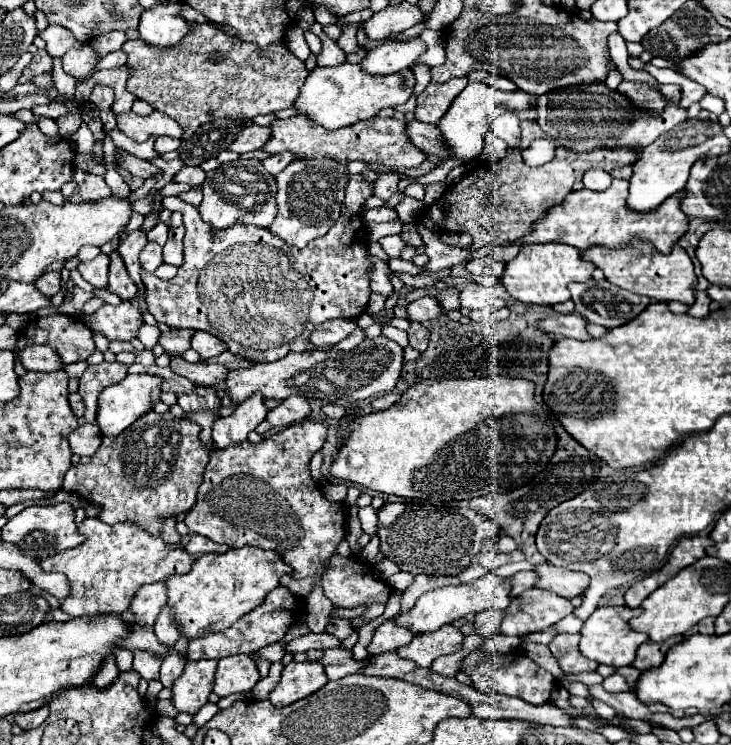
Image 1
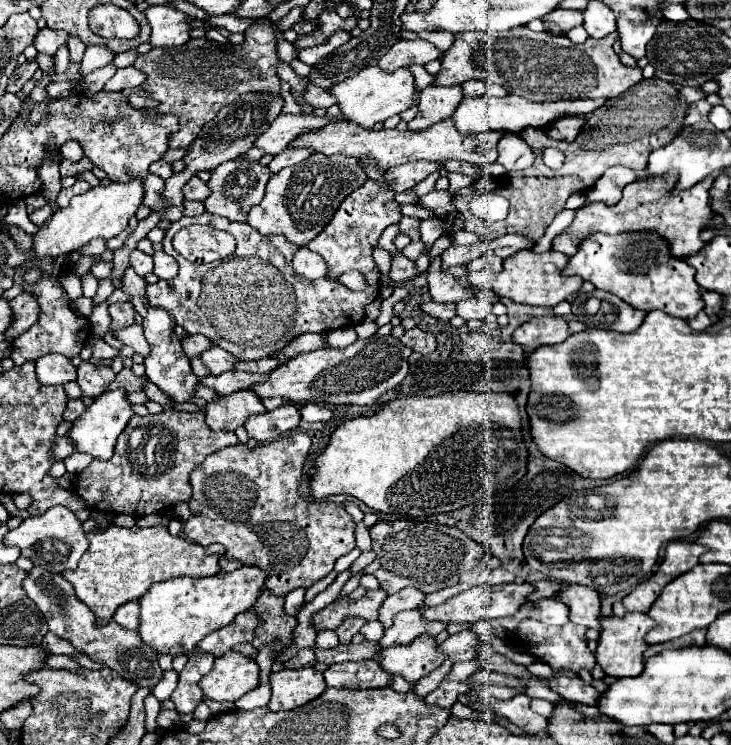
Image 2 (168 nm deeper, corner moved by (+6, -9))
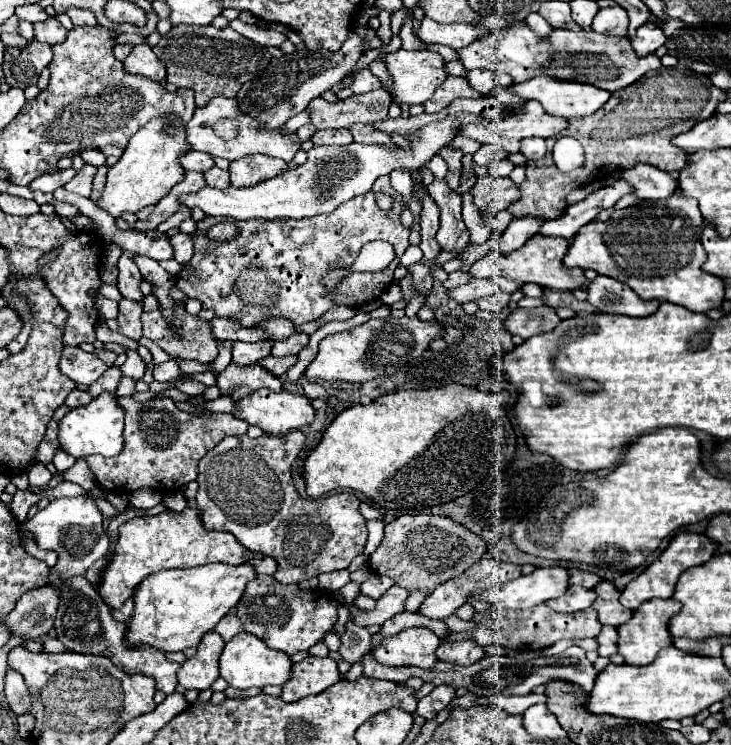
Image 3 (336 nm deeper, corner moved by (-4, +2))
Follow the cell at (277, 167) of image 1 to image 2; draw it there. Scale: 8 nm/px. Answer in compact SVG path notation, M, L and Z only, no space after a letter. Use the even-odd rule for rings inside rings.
M286 148L282 154L274 156L274 160L268 164L268 168L272 168L272 172L276 174L276 172L280 172L282 168L286 168L290 164L306 160L310 154L312 154L312 150L308 150L308 148Z

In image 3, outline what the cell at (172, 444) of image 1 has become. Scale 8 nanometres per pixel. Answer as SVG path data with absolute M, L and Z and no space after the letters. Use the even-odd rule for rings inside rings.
M118 397L126 411L124 449L120 455L106 459L100 455L86 457L96 485L114 493L134 493L138 489L154 489L162 495L182 489L198 475L198 461L226 435L244 435L248 423L230 413L186 413L168 397L154 401L136 401L132 397Z

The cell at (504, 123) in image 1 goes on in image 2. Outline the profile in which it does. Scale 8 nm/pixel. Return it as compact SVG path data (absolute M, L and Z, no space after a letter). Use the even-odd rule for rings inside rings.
M506 134L498 142L498 162L510 172L526 170L534 164L534 152L518 134Z

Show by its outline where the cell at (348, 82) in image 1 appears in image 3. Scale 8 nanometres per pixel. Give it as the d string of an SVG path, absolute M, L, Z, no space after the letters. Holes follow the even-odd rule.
M400 49L396 53L384 53L384 65L388 69L390 75L390 97L394 103L398 105L416 105L416 103L426 103L434 91L444 83L444 79L448 77L444 71L444 61L438 53L434 51L406 51Z

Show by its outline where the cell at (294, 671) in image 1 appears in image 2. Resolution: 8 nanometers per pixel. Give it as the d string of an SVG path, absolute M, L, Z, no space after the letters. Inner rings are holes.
M314 668L282 670L278 674L270 674L270 686L272 700L268 708L272 712L294 710L298 706L304 706L326 690L324 676Z

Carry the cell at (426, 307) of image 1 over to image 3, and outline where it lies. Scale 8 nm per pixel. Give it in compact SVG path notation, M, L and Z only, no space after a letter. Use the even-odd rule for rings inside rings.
M472 279L470 283L466 285L460 285L460 287L454 287L454 289L448 289L446 293L458 301L460 305L466 303L466 301L478 301L480 297L486 297L490 293L494 293L496 285L494 281L488 281L488 279Z

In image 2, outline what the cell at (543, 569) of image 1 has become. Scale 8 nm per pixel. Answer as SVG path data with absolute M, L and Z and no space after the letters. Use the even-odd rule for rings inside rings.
M566 586L558 596L570 608L570 620L600 630L600 594L588 586Z

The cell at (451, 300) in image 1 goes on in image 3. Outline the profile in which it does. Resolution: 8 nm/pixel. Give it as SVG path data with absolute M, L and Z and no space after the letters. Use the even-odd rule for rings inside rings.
M434 181L428 185L428 195L440 207L440 229L436 233L438 245L444 251L456 251L456 255L462 257L462 251L468 247L468 233L462 221L462 199L446 181Z

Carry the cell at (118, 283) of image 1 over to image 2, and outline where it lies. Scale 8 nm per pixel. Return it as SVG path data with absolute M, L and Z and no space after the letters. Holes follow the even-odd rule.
M122 302L122 304L110 304L108 306L108 312L110 312L110 330L120 330L120 328L126 328L134 322L134 308L130 302Z

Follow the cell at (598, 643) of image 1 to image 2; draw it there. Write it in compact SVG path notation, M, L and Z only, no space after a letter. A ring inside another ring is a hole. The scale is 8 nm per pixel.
M628 614L624 618L602 618L602 632L600 632L600 642L596 650L596 662L602 666L602 670L608 676L614 678L626 678L626 676L638 676L644 670L644 650L648 648L644 636L648 634L650 628L656 626L656 622L648 614Z

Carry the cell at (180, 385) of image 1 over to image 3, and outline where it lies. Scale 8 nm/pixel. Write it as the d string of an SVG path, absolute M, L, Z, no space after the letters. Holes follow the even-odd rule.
M114 365L114 367L110 367L98 381L94 381L88 389L90 389L92 397L98 397L98 395L104 393L104 391L116 391L120 379L122 379L122 371L120 371L120 367Z

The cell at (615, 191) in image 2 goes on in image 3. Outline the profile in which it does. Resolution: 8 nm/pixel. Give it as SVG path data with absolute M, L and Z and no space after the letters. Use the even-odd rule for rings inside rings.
M644 163L606 177L602 185L614 185L616 181L628 183L634 189L634 195L640 199L666 199L674 193L674 177Z

